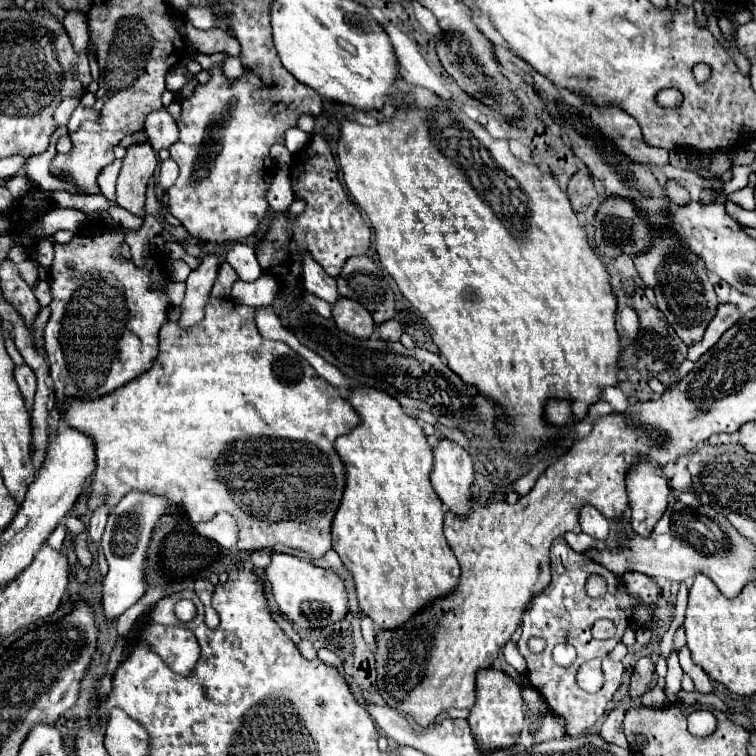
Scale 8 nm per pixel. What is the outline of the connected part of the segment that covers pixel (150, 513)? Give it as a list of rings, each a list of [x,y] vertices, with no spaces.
[[[131,489],[111,511],[107,519],[107,527],[101,539],[101,549],[109,563],[109,573],[103,579],[103,611],[105,621],[113,623],[121,613],[125,613],[131,605],[135,605],[147,591],[147,551],[153,537],[153,529],[159,523],[159,519],[167,513],[171,513],[175,507],[169,503],[169,499],[155,495],[151,491],[139,491]]]

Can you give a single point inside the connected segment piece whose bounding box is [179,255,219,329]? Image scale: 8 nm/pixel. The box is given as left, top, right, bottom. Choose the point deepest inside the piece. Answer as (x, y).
(199, 283)

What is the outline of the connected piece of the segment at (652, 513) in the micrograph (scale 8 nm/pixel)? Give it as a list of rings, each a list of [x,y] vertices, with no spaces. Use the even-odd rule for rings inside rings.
[[[641,459],[627,475],[627,491],[631,499],[631,527],[637,535],[649,537],[667,509],[667,497],[671,493],[669,481],[649,459]]]

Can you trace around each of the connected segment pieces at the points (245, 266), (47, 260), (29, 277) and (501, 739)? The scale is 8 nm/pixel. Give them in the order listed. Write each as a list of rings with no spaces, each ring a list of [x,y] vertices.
[[[235,243],[227,253],[227,263],[235,269],[237,277],[243,281],[257,281],[261,277],[261,267],[255,259],[255,251],[245,243]]]
[[[41,241],[37,245],[37,257],[35,257],[35,261],[39,265],[43,265],[43,267],[51,267],[51,263],[53,263],[53,245],[49,241]]]
[[[27,259],[19,265],[15,265],[15,269],[23,281],[37,281],[37,263],[33,259]]]
[[[495,669],[483,671],[481,675],[477,675],[477,703],[471,709],[471,715],[467,721],[471,725],[471,733],[477,745],[481,747],[479,751],[491,753],[491,751],[513,747],[525,727],[525,707],[521,699],[521,685],[501,671],[495,671]]]

